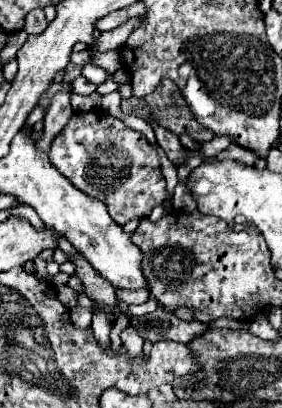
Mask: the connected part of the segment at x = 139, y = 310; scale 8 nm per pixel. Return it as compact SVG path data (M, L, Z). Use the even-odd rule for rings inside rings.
M150 298L148 302L141 305L130 305L128 309L132 315L141 317L154 312L156 308L160 308L160 306L158 306L158 302L156 302L154 298Z

